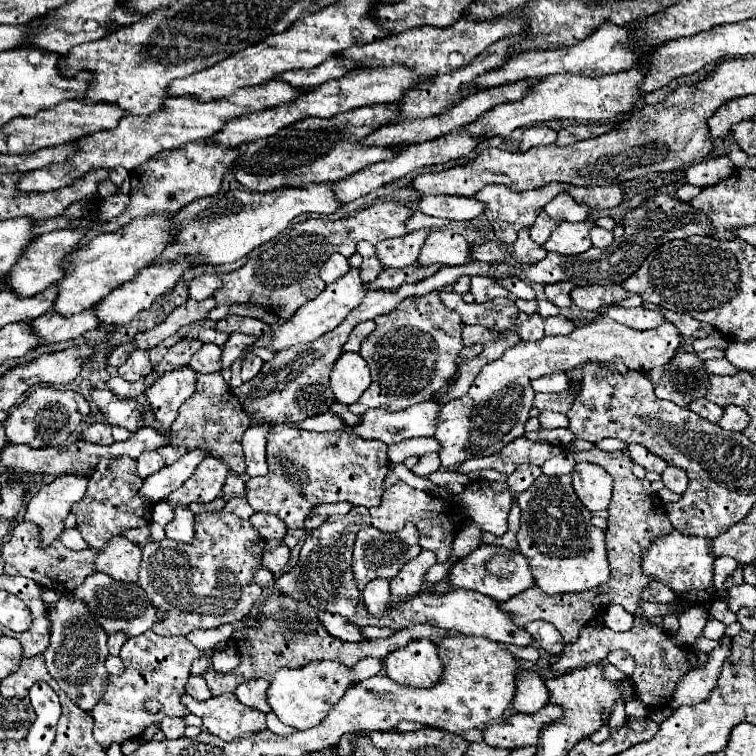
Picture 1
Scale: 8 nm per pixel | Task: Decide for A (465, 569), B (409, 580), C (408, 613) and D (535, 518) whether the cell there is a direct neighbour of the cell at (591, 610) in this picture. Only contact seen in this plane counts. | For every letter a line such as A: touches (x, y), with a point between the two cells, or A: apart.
A: touches (517, 594)
B: apart
C: touches (511, 616)
D: touches (589, 588)

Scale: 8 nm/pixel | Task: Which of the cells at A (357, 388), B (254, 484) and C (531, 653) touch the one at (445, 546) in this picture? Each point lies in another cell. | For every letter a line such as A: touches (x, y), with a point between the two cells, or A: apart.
A: apart
B: touches (380, 501)
C: apart

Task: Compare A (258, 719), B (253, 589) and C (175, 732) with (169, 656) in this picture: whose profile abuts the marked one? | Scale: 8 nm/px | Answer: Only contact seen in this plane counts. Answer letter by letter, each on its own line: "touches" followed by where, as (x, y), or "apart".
A: touches (183, 702)
B: touches (166, 635)
C: touches (171, 717)

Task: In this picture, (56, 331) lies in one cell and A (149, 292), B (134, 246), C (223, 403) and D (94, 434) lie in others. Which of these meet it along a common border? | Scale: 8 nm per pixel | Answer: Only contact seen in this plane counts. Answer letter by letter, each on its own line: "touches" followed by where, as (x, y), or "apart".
A: touches (96, 316)
B: touches (71, 314)
C: apart
D: apart

